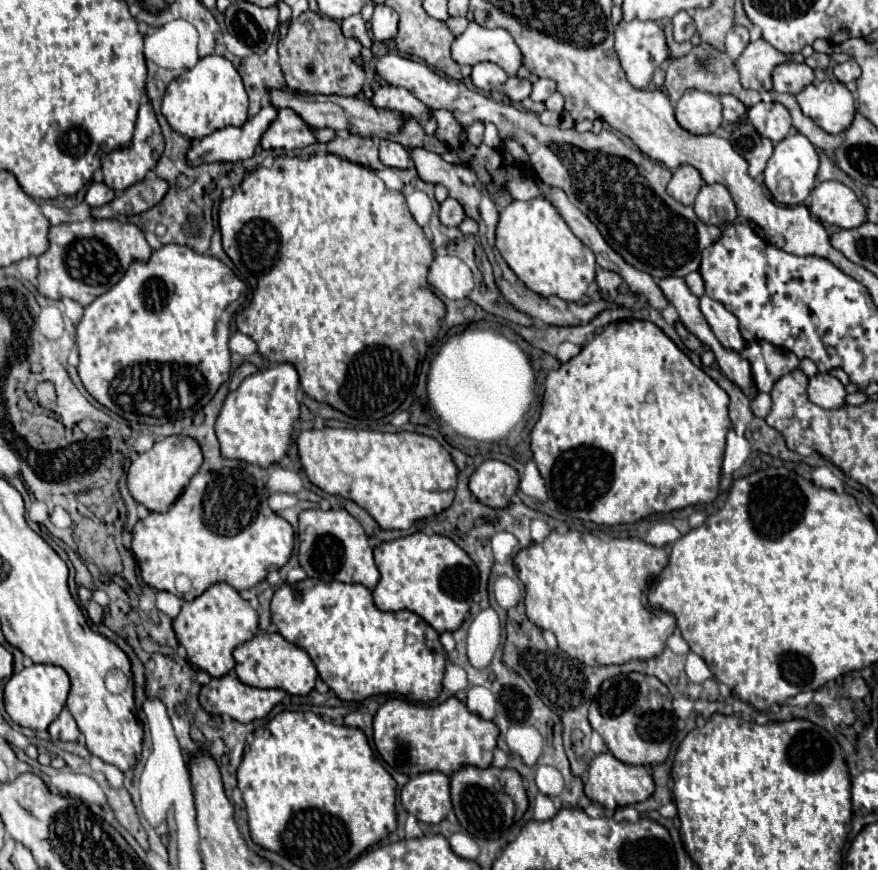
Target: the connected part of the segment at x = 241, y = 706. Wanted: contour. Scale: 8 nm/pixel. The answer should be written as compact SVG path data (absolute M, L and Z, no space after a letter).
M224 675L220 679L210 679L210 683L202 685L198 701L206 713L216 713L216 715L230 715L232 719L240 723L250 723L254 719L262 719L270 713L270 709L284 699L284 691L280 689L258 689L244 685L236 675Z

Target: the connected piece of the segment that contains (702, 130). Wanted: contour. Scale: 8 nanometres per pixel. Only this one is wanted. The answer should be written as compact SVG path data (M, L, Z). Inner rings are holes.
M690 89L676 103L676 121L694 135L714 133L722 123L722 105L716 95Z

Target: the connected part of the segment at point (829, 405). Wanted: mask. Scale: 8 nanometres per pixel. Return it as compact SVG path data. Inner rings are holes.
M816 373L814 377L808 377L808 399L812 403L824 409L836 409L844 405L844 397L844 385L830 373Z

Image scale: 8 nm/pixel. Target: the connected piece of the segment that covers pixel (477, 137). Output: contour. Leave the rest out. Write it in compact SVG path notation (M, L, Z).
M474 121L474 123L466 129L468 141L472 141L474 145L480 145L480 143L482 143L482 133L484 133L484 123L482 123L482 121Z

